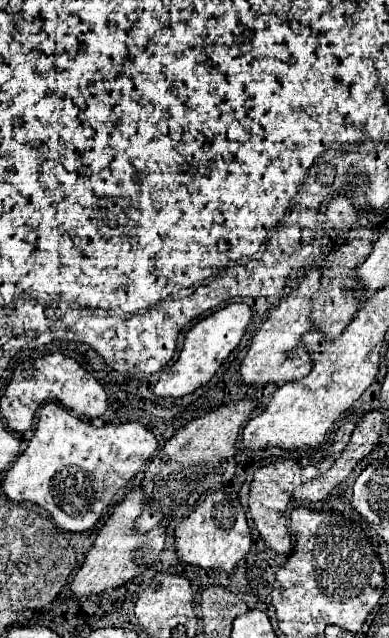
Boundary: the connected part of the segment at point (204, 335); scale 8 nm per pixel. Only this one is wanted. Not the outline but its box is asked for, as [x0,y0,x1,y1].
[154,303,252,397]

